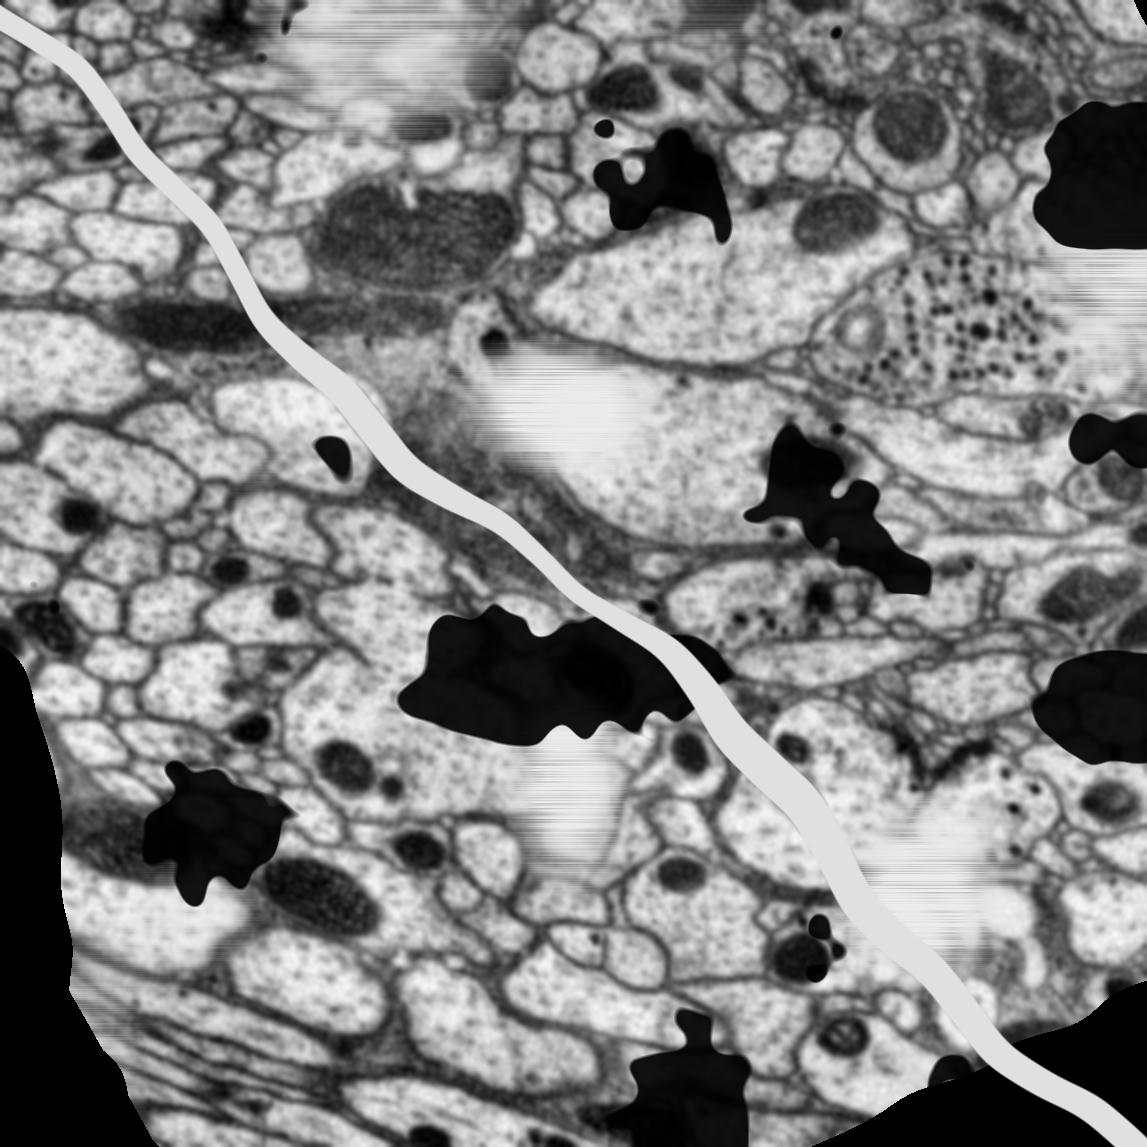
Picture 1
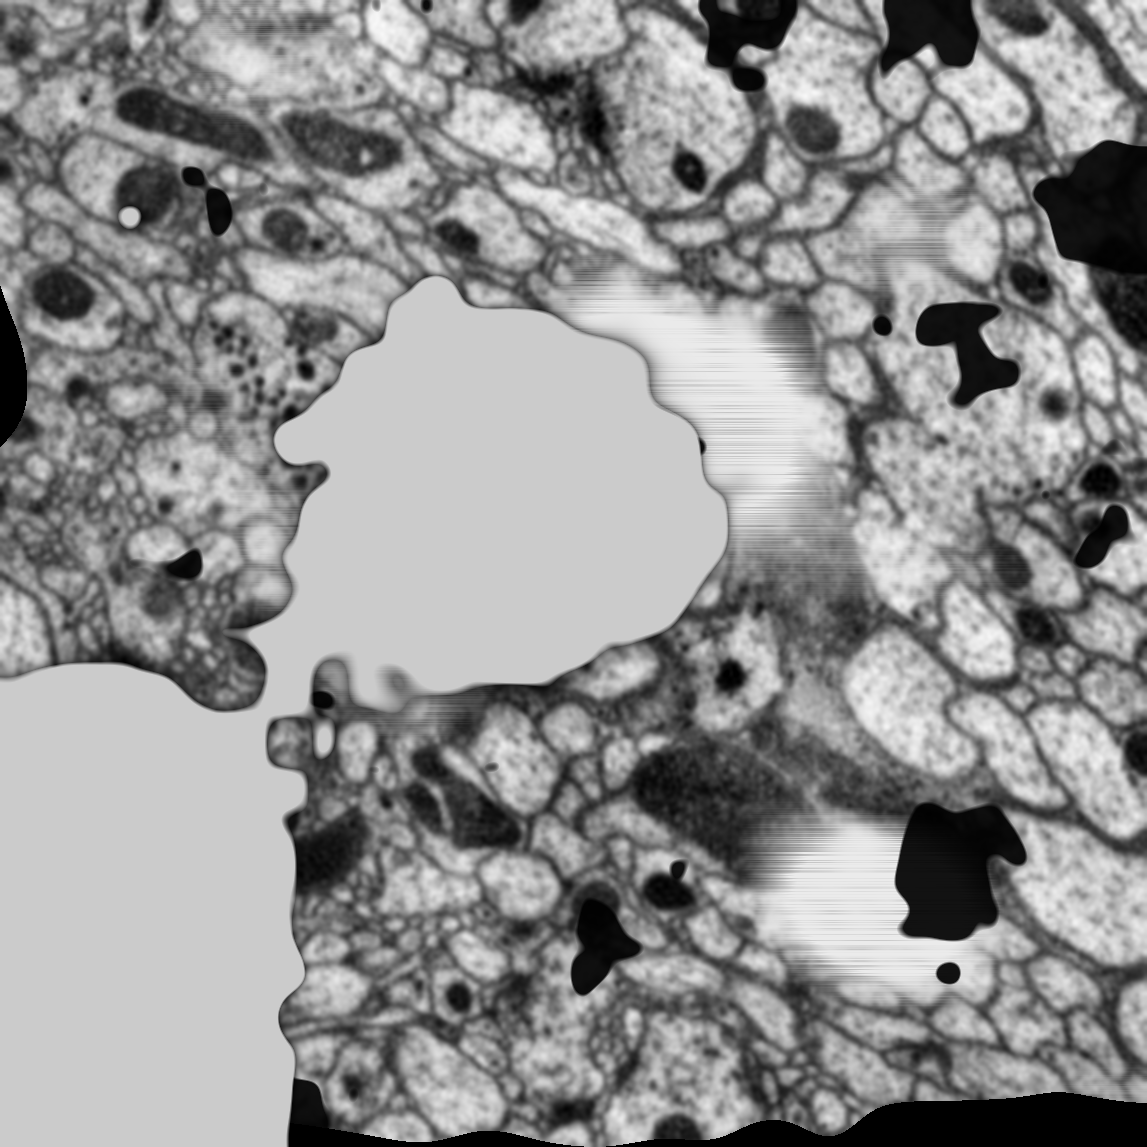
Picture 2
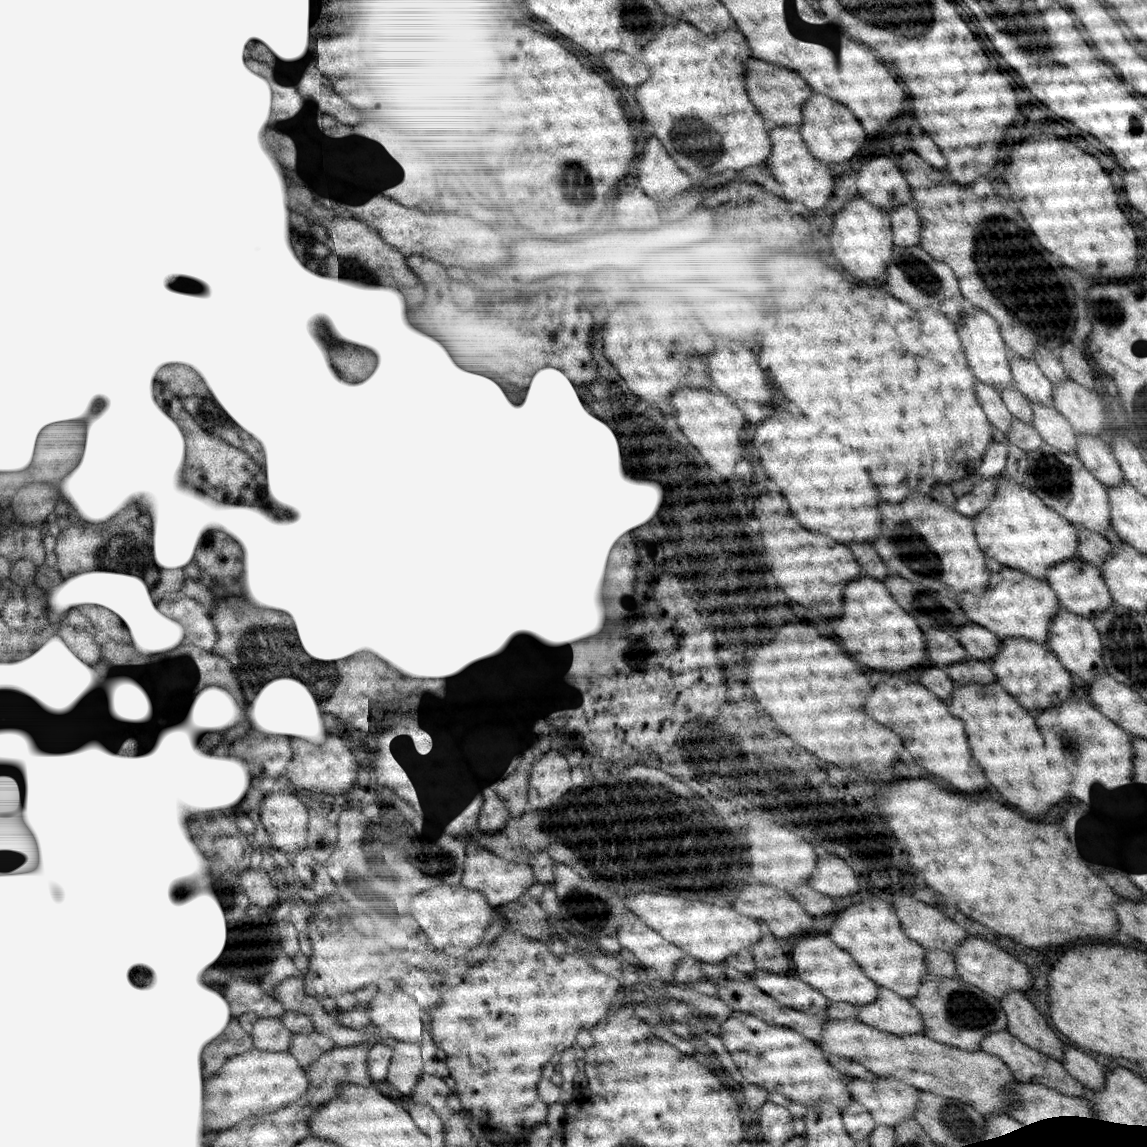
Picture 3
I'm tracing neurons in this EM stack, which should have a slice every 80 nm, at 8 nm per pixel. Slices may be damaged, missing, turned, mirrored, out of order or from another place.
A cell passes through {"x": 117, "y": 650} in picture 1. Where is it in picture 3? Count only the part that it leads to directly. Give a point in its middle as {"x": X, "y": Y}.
{"x": 1080, "y": 588}

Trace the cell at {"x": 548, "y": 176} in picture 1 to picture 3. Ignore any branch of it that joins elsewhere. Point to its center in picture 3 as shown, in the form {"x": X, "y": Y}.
{"x": 514, "y": 791}

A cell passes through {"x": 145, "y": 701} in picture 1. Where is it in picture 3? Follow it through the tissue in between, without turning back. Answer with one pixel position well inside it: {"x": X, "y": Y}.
{"x": 1017, "y": 530}

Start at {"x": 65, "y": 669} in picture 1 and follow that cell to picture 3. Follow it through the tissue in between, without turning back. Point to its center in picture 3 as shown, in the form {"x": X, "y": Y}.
{"x": 1131, "y": 578}

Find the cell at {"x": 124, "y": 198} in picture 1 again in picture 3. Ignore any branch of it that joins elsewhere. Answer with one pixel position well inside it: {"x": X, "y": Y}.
{"x": 819, "y": 963}

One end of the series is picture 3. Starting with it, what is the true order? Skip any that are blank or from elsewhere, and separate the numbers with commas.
3, 2, 1

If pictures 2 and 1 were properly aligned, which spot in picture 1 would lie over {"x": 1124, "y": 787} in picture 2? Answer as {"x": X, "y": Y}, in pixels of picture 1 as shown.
{"x": 86, "y": 475}

